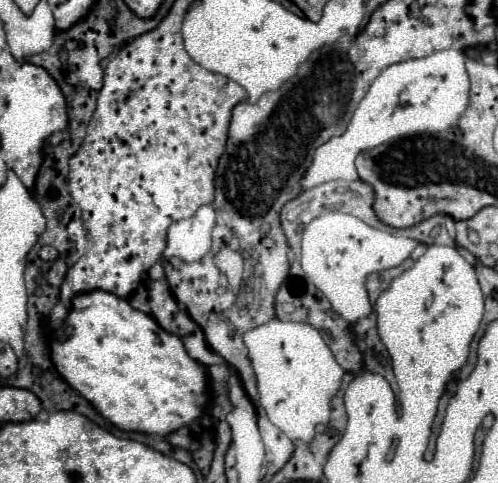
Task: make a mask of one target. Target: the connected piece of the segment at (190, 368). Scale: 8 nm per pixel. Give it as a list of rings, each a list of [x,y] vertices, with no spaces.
[[[105,291],[79,295],[73,299],[65,325],[53,331],[49,347],[51,359],[65,381],[119,429],[169,435],[181,427],[189,427],[203,415],[207,403],[207,367],[187,355],[177,335],[161,329],[147,313],[133,309],[127,299]]]

